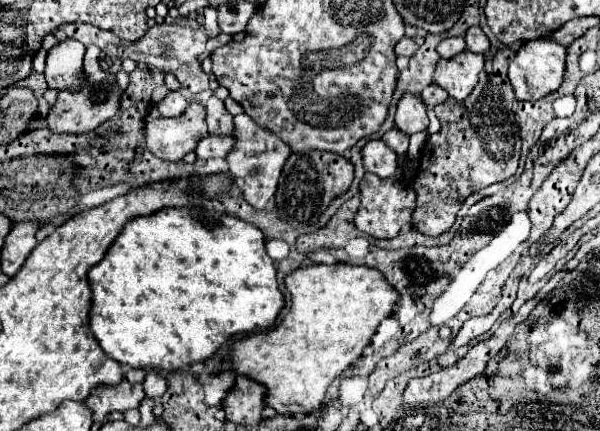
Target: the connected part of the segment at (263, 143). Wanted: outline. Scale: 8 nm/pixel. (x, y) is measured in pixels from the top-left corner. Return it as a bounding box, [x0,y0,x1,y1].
[224,114,292,210]

